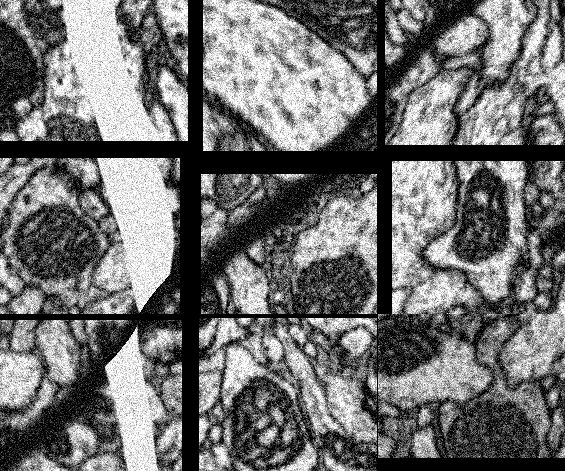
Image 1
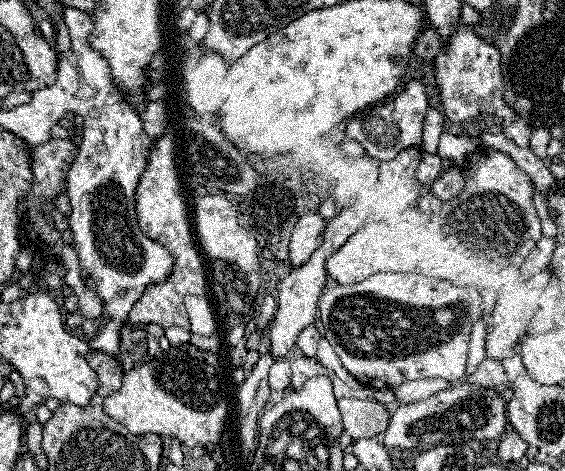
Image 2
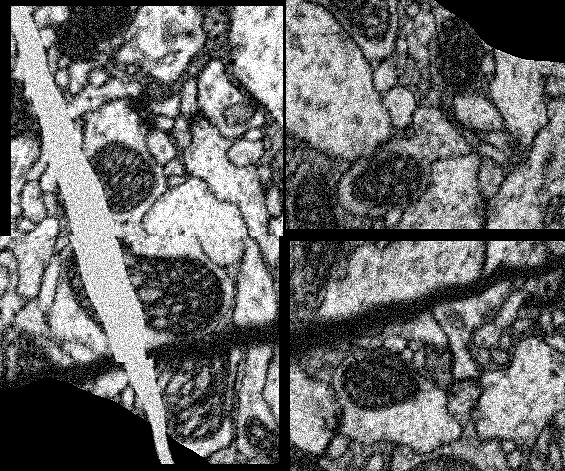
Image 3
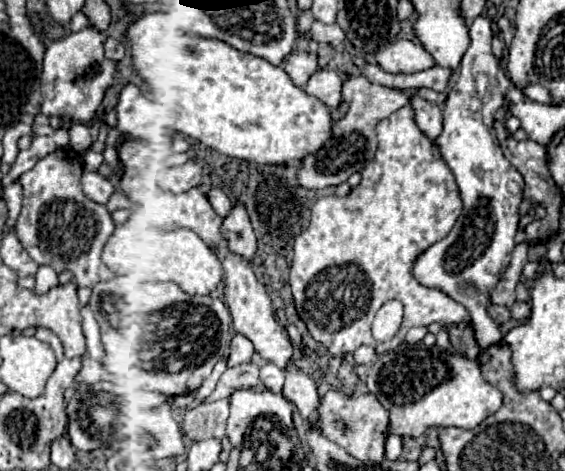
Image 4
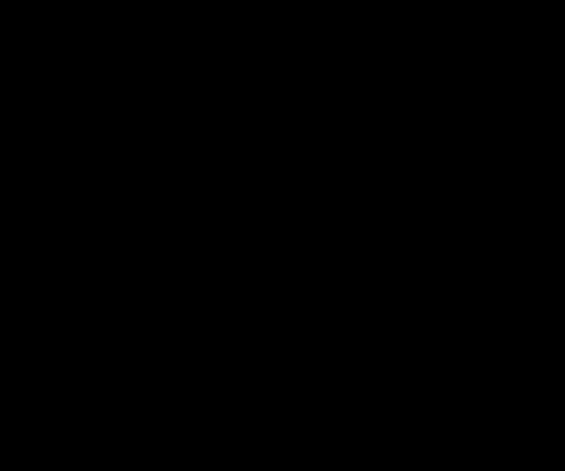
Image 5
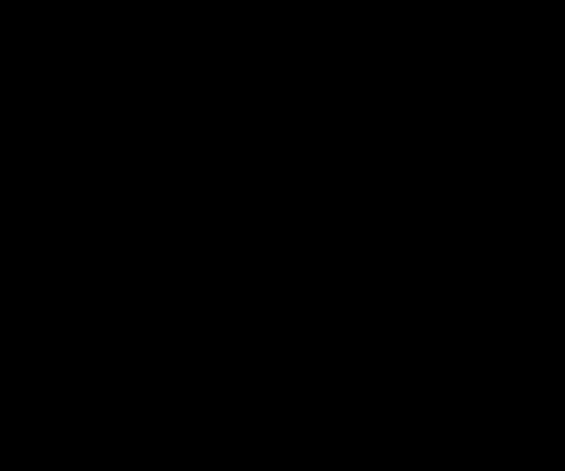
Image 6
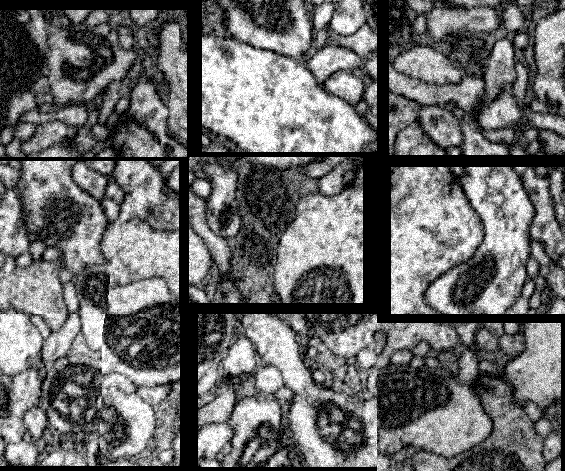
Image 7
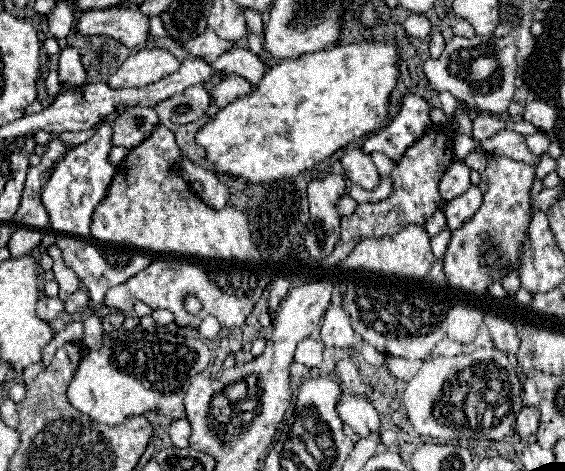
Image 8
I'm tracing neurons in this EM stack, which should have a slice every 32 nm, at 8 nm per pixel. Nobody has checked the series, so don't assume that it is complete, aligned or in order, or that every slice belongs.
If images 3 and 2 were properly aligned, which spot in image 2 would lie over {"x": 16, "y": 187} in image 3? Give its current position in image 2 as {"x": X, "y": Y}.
{"x": 562, "y": 243}

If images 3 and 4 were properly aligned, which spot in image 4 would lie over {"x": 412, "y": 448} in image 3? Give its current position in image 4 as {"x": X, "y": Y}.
{"x": 459, "y": 426}

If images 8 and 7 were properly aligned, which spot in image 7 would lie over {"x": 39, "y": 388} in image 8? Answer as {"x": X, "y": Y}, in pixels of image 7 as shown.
{"x": 521, "y": 421}

